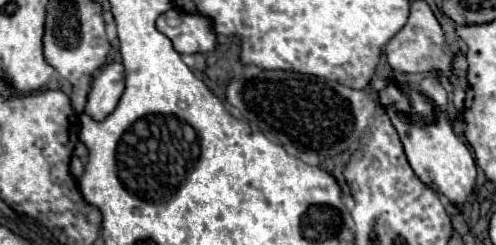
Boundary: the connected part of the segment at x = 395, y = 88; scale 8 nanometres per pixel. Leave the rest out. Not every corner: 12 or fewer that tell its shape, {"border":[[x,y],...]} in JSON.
{"border":[[385,79],[379,105],[417,177],[463,203],[477,167],[455,121]]}

